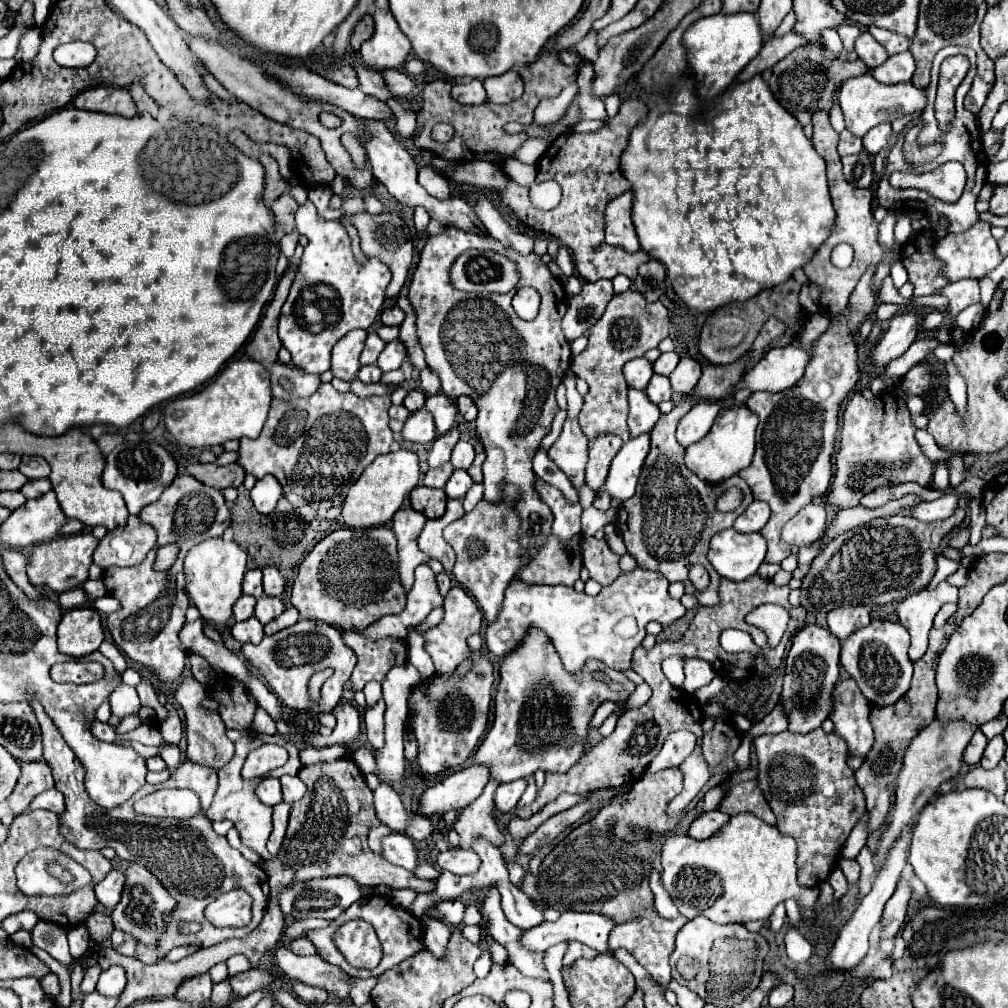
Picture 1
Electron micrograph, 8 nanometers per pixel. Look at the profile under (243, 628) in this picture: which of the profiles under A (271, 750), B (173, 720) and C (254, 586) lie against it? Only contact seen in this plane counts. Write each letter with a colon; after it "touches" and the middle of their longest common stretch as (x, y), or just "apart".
A: apart
B: apart
C: apart

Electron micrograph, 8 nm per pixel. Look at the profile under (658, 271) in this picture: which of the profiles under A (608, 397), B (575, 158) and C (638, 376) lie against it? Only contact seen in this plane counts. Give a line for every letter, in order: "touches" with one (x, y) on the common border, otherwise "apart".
A: touches (644, 295)
B: touches (639, 268)
C: apart

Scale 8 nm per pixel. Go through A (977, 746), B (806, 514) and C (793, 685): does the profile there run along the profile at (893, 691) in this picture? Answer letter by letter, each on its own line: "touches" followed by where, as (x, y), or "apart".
A: apart
B: apart
C: touches (839, 653)

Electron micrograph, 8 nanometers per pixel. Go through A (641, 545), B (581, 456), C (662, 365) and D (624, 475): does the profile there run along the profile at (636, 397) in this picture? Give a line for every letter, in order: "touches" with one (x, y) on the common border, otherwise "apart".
A: touches (654, 424)
B: apart
C: apart
D: touches (639, 436)

